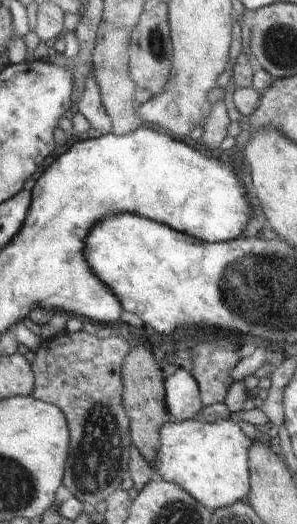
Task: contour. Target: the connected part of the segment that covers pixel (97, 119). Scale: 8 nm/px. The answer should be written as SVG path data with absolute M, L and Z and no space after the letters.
M96 70L86 82L86 92L76 108L91 122L91 126L99 130L102 135L112 133L112 122L106 108L102 106L102 88L98 84Z

